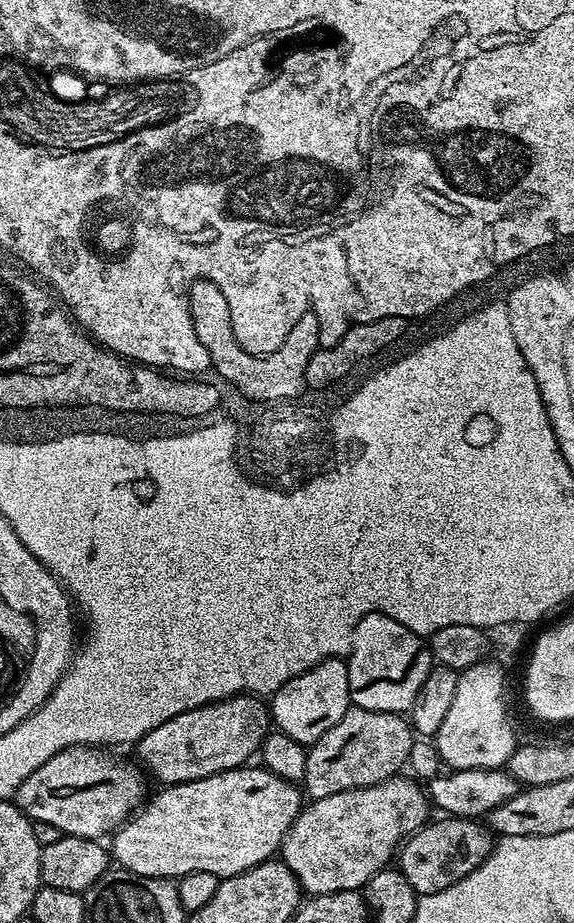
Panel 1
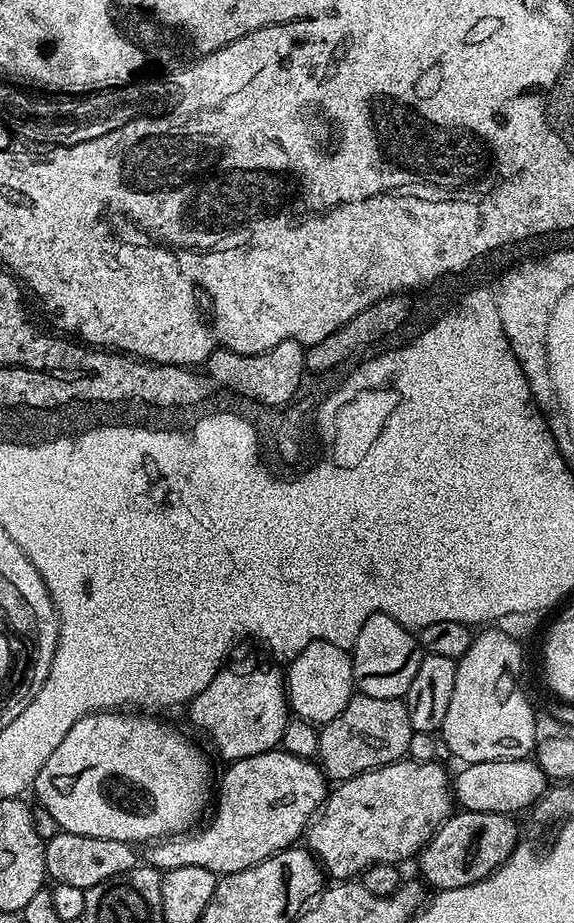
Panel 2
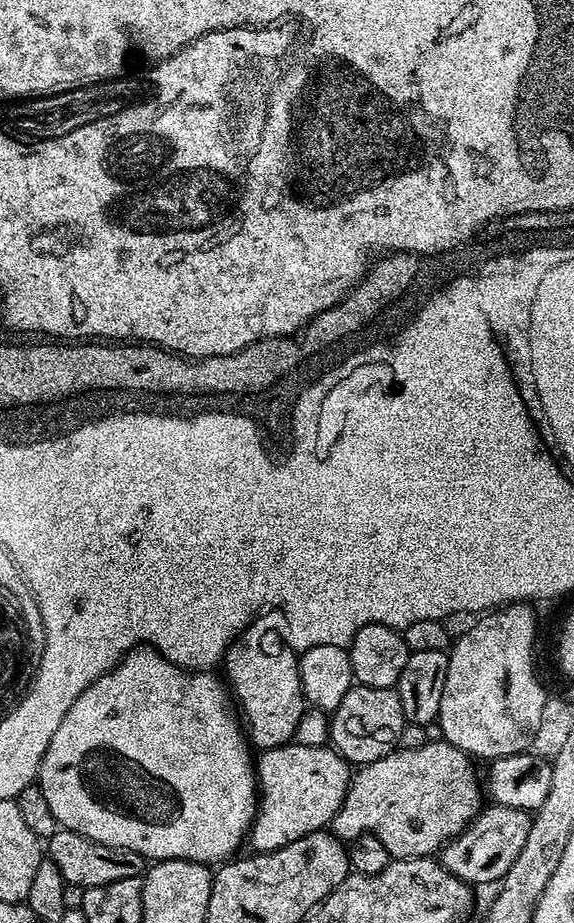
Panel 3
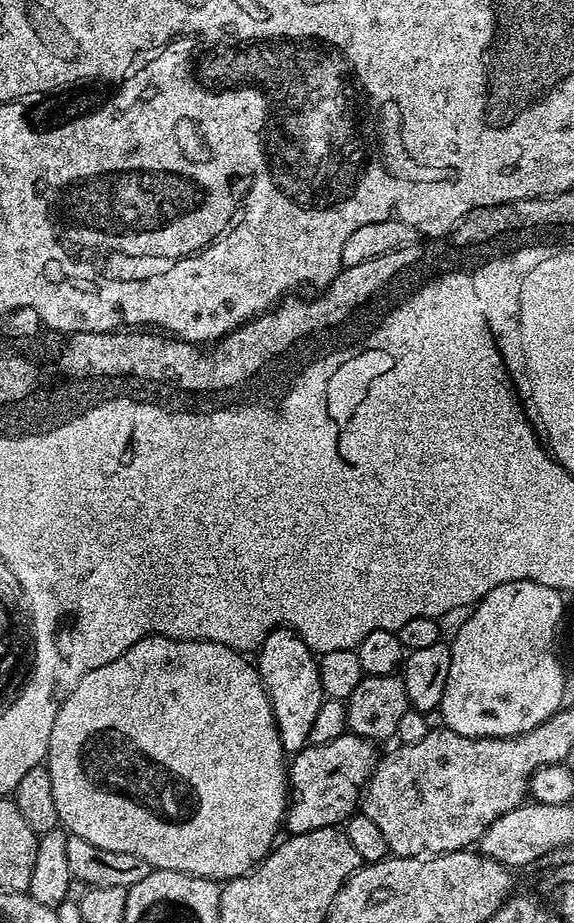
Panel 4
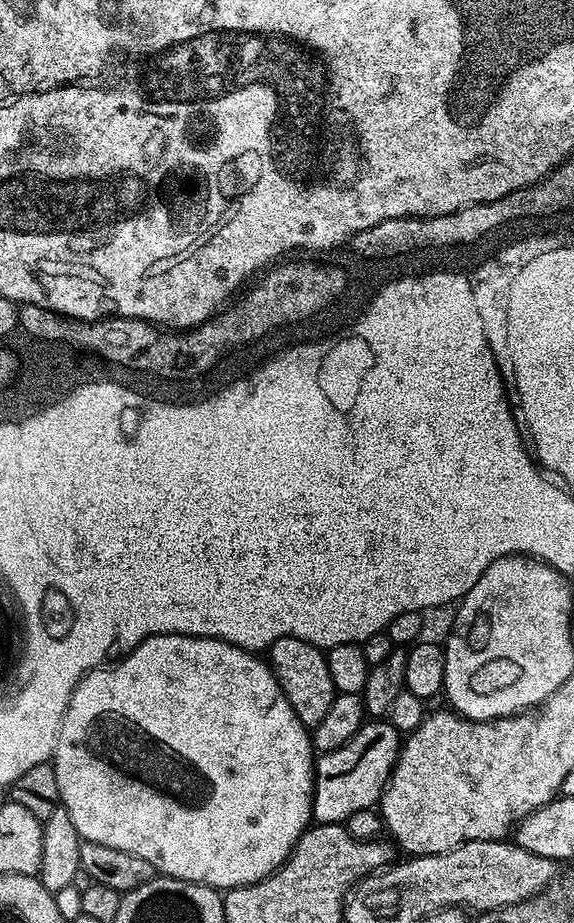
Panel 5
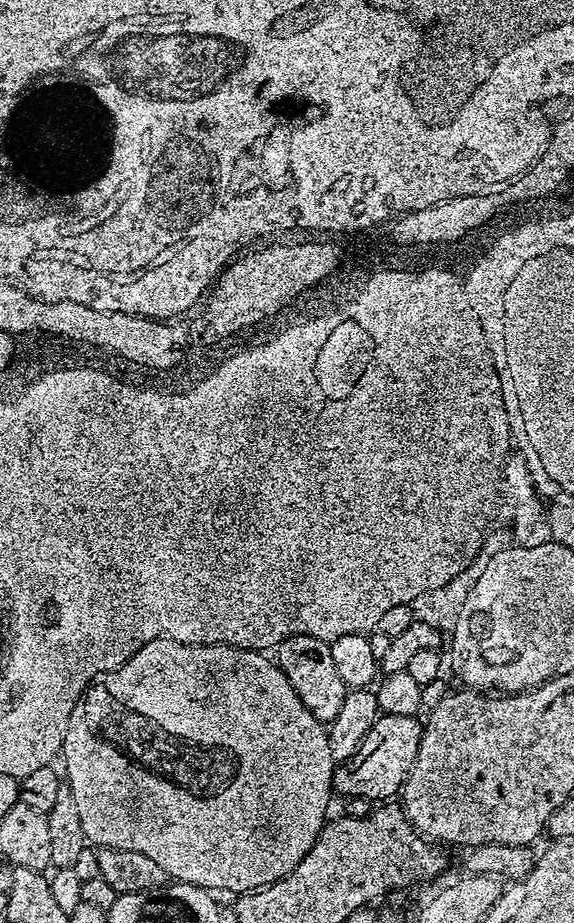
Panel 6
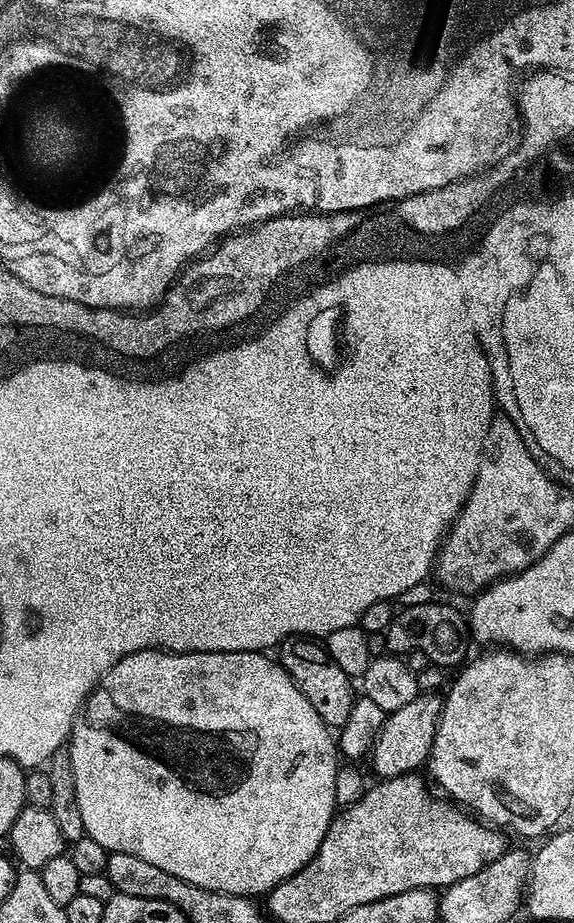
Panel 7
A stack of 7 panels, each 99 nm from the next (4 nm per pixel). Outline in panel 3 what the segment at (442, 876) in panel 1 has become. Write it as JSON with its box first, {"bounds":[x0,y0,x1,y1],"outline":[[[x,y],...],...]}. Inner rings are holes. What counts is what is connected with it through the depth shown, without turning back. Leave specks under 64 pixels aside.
{"bounds":[442,802,532,886],"outline":[[[495,802],[489,805],[455,840],[445,844],[442,849],[444,869],[469,886],[503,881],[526,846],[526,834],[530,834],[532,816],[527,811]]]}

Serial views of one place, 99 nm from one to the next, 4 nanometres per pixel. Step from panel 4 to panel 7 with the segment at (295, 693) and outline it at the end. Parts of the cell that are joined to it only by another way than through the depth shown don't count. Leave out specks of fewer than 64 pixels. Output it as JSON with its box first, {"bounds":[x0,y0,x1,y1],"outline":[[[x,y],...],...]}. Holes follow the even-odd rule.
{"bounds":[278,638,358,729],"outline":[[[312,638],[285,640],[279,645],[278,659],[280,665],[292,675],[298,690],[306,694],[310,706],[318,710],[318,718],[322,718],[322,722],[326,722],[329,728],[340,729],[346,718],[350,718],[350,712],[358,696],[357,693],[352,693],[353,677],[348,676],[346,670],[342,670],[338,662],[334,662],[334,658],[330,658],[327,647]]]}

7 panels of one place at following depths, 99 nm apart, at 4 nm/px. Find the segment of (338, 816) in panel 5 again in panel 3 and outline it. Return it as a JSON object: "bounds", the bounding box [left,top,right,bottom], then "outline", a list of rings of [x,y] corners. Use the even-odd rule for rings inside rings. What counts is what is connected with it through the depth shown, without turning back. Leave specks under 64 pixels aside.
{"bounds":[250,742,353,853],"outline":[[[289,742],[277,748],[265,748],[254,764],[258,777],[258,807],[250,829],[250,844],[257,853],[277,852],[282,846],[294,842],[311,832],[327,829],[338,814],[352,783],[353,769],[347,760],[331,746],[302,746]]]}

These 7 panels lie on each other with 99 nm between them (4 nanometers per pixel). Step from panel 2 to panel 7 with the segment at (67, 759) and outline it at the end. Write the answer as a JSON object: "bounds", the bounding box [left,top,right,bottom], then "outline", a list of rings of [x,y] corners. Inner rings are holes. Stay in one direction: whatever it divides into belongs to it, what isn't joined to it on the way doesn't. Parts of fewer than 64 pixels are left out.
{"bounds":[66,650,338,898],"outline":[[[153,650],[151,652],[135,652],[126,658],[122,658],[108,673],[100,679],[100,683],[92,690],[81,713],[72,726],[72,735],[66,751],[72,763],[74,774],[74,790],[78,802],[78,814],[82,818],[82,826],[87,836],[94,842],[98,842],[109,852],[129,852],[145,862],[158,866],[158,870],[166,870],[166,874],[172,874],[174,878],[180,878],[186,882],[205,888],[211,892],[225,892],[231,896],[246,896],[249,898],[260,898],[277,888],[283,880],[288,880],[298,870],[302,870],[314,858],[318,846],[322,846],[322,838],[326,838],[326,830],[332,824],[332,817],[337,815],[338,809],[334,798],[334,778],[338,767],[338,744],[334,739],[333,729],[329,728],[322,718],[318,718],[318,710],[310,706],[306,694],[298,690],[293,682],[292,675],[280,665],[279,659],[270,657],[264,652],[165,652]]]}

